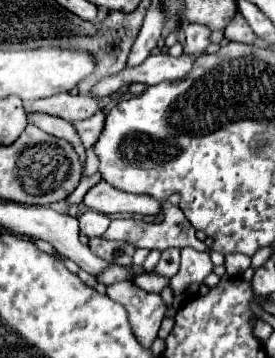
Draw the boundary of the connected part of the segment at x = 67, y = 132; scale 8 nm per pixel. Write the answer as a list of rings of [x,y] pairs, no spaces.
[[[30,114],[28,118],[30,118],[32,124],[42,128],[44,132],[48,132],[56,138],[68,140],[74,146],[74,150],[80,158],[80,164],[86,166],[86,148],[84,148],[84,144],[80,144],[80,136],[76,136],[76,128],[70,122],[66,122],[62,118],[56,118],[56,116],[50,116],[50,114]]]

